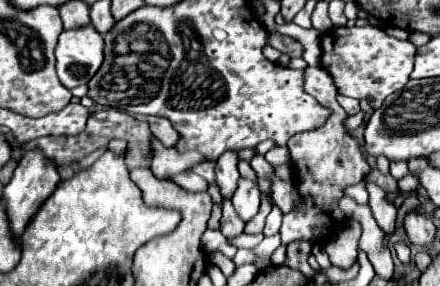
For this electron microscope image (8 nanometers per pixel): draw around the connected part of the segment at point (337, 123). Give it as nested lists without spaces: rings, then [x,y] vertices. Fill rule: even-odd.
[[[307,67],[305,69],[305,91],[311,97],[315,97],[321,105],[325,105],[331,111],[331,115],[329,115],[329,121],[325,121],[325,125],[321,125],[321,129],[297,133],[287,143],[293,165],[295,165],[293,171],[301,179],[299,191],[303,197],[303,205],[299,209],[283,215],[281,241],[285,245],[295,239],[311,239],[315,235],[315,219],[321,213],[327,213],[331,219],[341,223],[343,215],[337,209],[337,201],[343,197],[343,187],[363,181],[365,175],[369,173],[369,165],[367,165],[357,141],[353,137],[349,137],[341,125],[343,119],[347,117],[347,113],[335,99],[337,87],[333,85],[333,77],[329,77],[325,73],[325,69],[321,69],[321,67]]]

